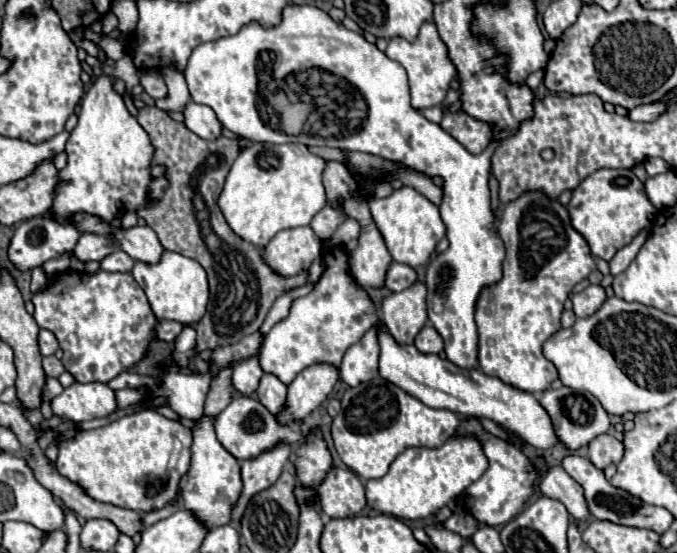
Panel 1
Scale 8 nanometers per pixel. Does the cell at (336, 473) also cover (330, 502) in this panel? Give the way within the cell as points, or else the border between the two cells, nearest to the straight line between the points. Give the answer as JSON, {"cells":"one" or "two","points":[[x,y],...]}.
{"cells":"one","points":[[329,485]]}

